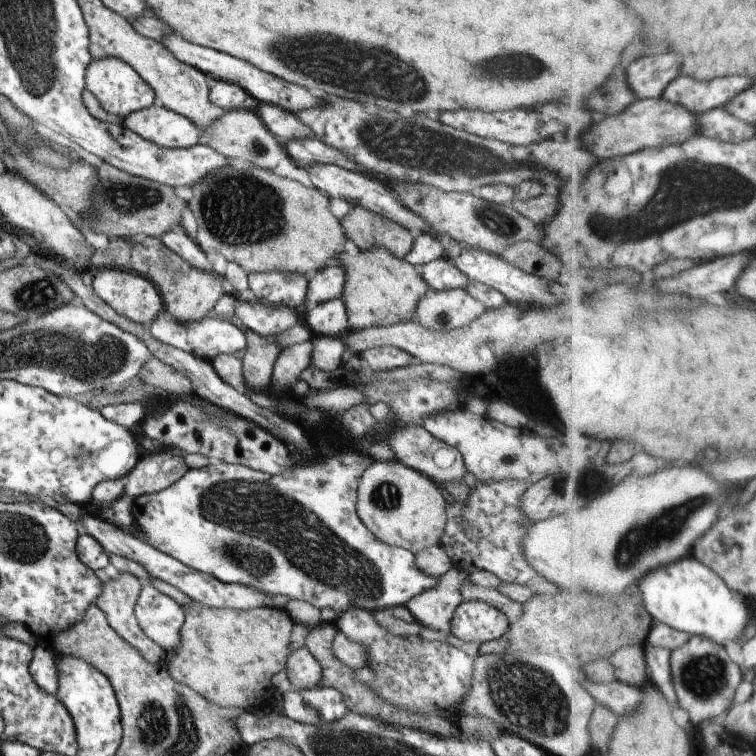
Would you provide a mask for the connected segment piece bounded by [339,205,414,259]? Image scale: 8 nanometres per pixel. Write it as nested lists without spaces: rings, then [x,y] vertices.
[[[357,205],[349,214],[339,218],[339,224],[345,238],[351,240],[358,250],[383,246],[389,254],[400,259],[411,250],[414,241],[403,226]]]

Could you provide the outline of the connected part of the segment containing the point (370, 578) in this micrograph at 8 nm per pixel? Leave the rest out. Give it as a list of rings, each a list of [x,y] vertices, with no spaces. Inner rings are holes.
[[[356,446],[345,449],[345,452],[342,450],[337,456],[320,455],[306,459],[295,449],[295,452],[289,453],[289,460],[293,462],[293,466],[289,470],[285,470],[283,474],[265,474],[241,464],[225,463],[223,461],[214,462],[205,467],[187,469],[187,472],[177,482],[170,484],[167,488],[140,496],[133,501],[133,506],[131,506],[132,516],[137,523],[137,528],[143,534],[141,539],[149,544],[151,548],[175,558],[175,560],[193,570],[209,574],[209,576],[217,578],[219,582],[225,582],[225,584],[243,584],[243,586],[249,586],[249,588],[257,590],[257,592],[263,592],[265,596],[285,596],[289,600],[303,600],[303,602],[319,608],[320,611],[322,610],[321,608],[329,608],[336,614],[343,612],[347,606],[357,606],[357,608],[363,608],[368,611],[405,606],[405,603],[410,598],[421,594],[423,590],[429,590],[431,586],[435,586],[439,582],[439,577],[431,578],[431,576],[419,572],[415,568],[415,560],[413,560],[415,555],[412,552],[381,542],[359,520],[354,511],[359,476],[373,460],[370,456],[363,456],[362,450],[361,452],[357,452],[357,450],[359,448]]]

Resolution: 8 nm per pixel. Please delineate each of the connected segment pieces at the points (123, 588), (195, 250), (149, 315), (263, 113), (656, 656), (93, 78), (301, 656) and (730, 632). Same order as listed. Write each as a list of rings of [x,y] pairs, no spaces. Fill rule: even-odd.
[[[118,572],[115,577],[109,576],[109,581],[101,582],[101,594],[98,598],[95,598],[94,605],[103,611],[103,616],[105,616],[105,620],[107,620],[112,630],[115,630],[125,642],[133,646],[145,658],[145,662],[157,665],[159,662],[164,663],[166,652],[155,644],[151,638],[148,638],[146,634],[143,634],[137,620],[135,620],[134,606],[141,585],[142,583],[135,576],[131,576],[127,572]]]
[[[181,226],[172,227],[171,230],[161,234],[160,241],[173,254],[177,254],[181,260],[185,260],[189,266],[197,270],[207,270],[214,272],[213,266],[207,262],[204,252],[191,241],[191,238],[185,233]]]
[[[99,268],[95,276],[92,277],[90,286],[109,308],[131,322],[147,326],[162,312],[162,300],[158,289],[144,276],[139,276],[129,270]]]
[[[261,104],[255,114],[281,146],[289,140],[314,137],[313,132],[299,120],[298,116],[293,116],[292,112],[273,104]]]
[[[645,642],[645,645],[652,683],[675,703],[676,690],[671,670],[672,651],[667,648],[655,648],[648,642]]]
[[[115,57],[91,59],[84,72],[84,88],[97,98],[99,106],[105,112],[121,118],[137,110],[149,108],[155,100],[154,92],[147,86],[147,82],[143,82],[143,78],[131,66]]]
[[[304,646],[289,653],[285,672],[293,690],[314,689],[321,682],[321,666]]]
[[[683,558],[681,562],[675,562],[673,566],[665,568],[665,570],[657,570],[653,574],[649,574],[645,580],[639,582],[641,592],[645,594],[645,615],[653,618],[656,623],[665,623],[687,632],[692,636],[707,636],[711,638],[717,646],[729,646],[729,644],[740,643],[743,639],[743,632],[748,630],[749,622],[749,608],[744,600],[735,598],[735,594],[731,592],[731,587],[727,586],[727,581],[721,578],[711,567],[701,564],[697,558]]]

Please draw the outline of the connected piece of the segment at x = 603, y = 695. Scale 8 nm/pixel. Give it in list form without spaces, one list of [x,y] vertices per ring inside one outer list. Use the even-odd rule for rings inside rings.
[[[587,682],[587,688],[591,690],[591,694],[595,694],[595,698],[599,698],[601,705],[609,706],[611,710],[615,710],[617,716],[625,716],[631,714],[639,704],[642,704],[641,694],[637,692],[637,688],[625,682],[611,682],[611,684],[595,684],[595,682]]]

